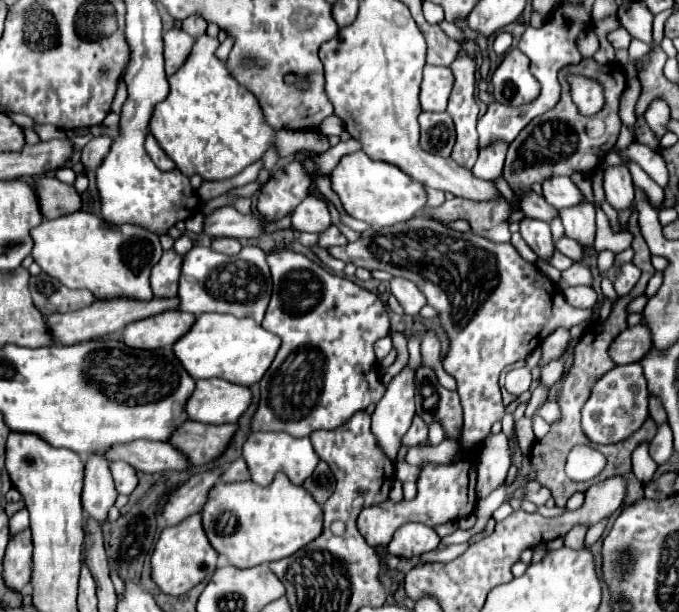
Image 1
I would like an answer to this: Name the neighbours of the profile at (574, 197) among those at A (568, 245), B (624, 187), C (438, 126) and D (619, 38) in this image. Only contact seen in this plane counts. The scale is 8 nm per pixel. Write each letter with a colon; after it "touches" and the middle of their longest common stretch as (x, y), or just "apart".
A: apart
B: apart
C: apart
D: apart

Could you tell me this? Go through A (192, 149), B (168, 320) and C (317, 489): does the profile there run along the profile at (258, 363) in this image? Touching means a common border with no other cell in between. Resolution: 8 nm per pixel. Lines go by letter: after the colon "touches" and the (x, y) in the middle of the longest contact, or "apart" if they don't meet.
A: apart
B: touches (186, 331)
C: apart

